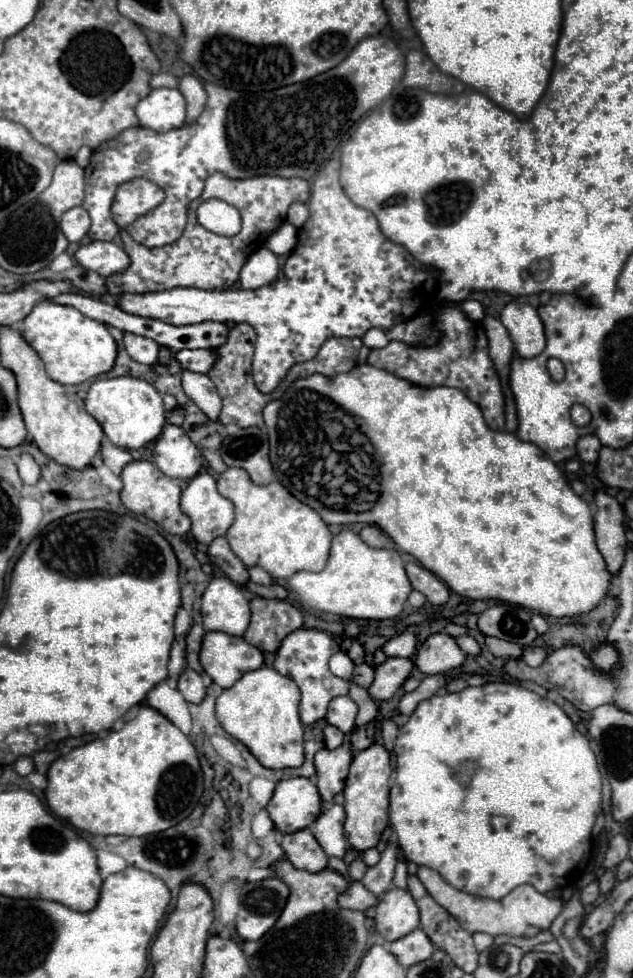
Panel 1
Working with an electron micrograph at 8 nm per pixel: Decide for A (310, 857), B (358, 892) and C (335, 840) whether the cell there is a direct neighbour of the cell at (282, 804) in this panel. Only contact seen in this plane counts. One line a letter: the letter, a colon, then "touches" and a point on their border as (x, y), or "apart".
A: touches (296, 831)
B: apart
C: touches (316, 817)

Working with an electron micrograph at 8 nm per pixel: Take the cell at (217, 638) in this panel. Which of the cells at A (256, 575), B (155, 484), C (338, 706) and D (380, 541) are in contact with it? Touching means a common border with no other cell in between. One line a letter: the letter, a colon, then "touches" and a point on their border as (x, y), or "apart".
A: apart
B: apart
C: apart
D: apart

